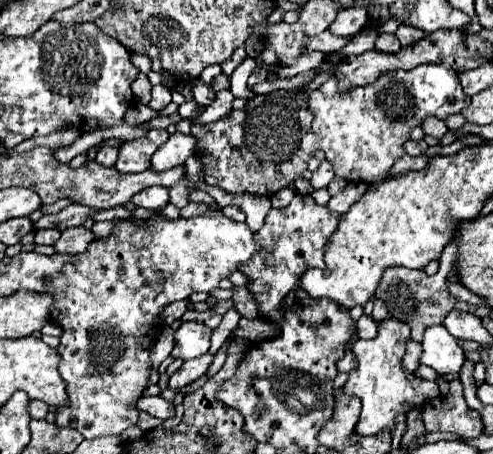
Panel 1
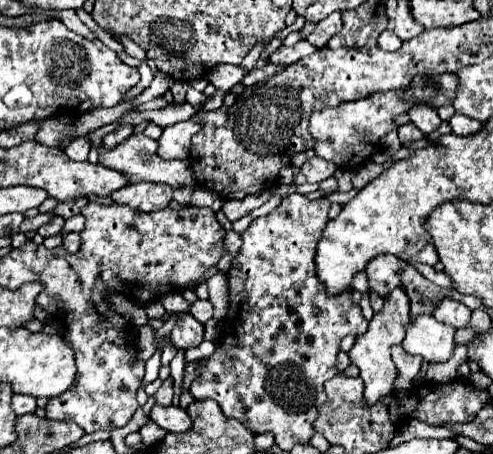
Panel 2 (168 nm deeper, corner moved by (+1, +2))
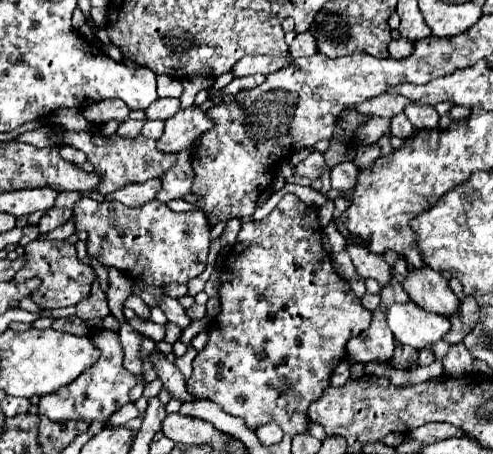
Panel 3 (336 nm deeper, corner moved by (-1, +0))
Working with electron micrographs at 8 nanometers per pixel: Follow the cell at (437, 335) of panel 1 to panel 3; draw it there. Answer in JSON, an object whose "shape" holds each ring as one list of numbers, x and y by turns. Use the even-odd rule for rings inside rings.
{"shape":[[413,301,391,305,387,311,387,323,401,345,409,345,417,351,431,349,451,329,447,317,435,317,435,313,419,309]]}

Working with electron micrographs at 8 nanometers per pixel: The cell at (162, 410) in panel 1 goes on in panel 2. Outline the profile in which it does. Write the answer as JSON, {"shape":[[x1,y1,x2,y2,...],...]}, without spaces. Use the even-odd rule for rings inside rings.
{"shape":[[155,405,151,409,151,421,155,421,167,433,185,433,193,425,189,413,183,411,181,407,175,407,175,405,169,405,169,407]]}

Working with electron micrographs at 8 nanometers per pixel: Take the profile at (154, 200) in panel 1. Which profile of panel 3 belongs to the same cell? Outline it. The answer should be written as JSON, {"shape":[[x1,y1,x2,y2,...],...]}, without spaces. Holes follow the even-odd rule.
{"shape":[[151,179,151,181,139,183,139,185,129,185,129,187,123,187,119,191,113,191,105,199,119,201,127,207,141,207,141,205,153,201,159,191,161,191,161,179]]}

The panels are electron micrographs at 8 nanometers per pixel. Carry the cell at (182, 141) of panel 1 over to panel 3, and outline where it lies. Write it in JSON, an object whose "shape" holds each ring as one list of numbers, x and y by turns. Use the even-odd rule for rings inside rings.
{"shape":[[197,107,181,109,165,121,165,131,157,141,157,149,163,153,181,153,193,147,195,139,209,131,213,121]]}

